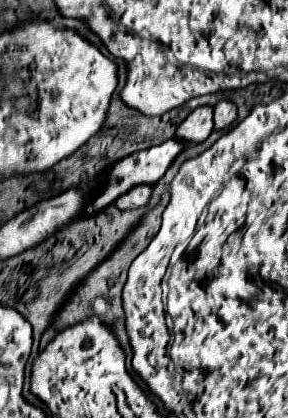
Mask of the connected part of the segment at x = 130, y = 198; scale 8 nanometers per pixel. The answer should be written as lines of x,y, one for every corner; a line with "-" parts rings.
139,184
135,188
131,188
129,192
125,192
123,196
119,196
113,204
119,210
133,210
133,208
141,208
149,202
151,196
151,186
149,184

